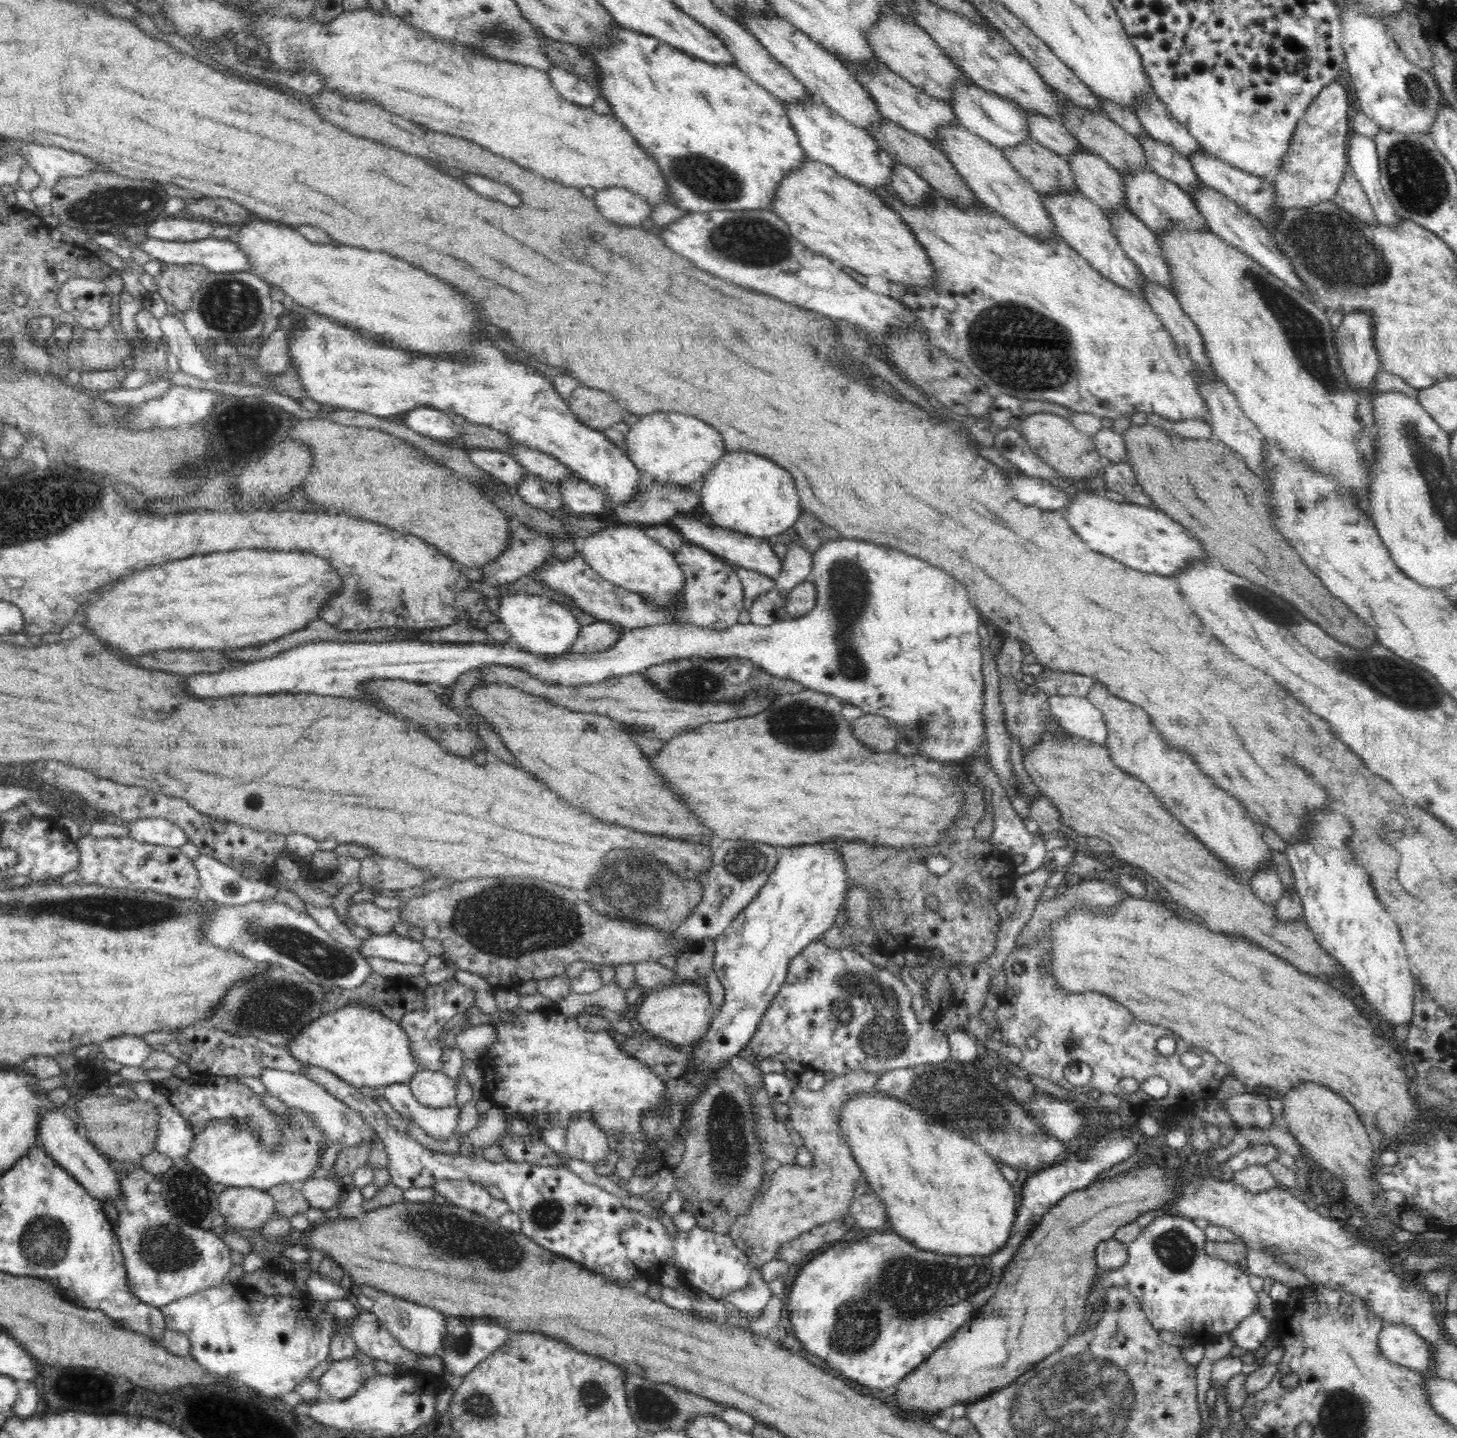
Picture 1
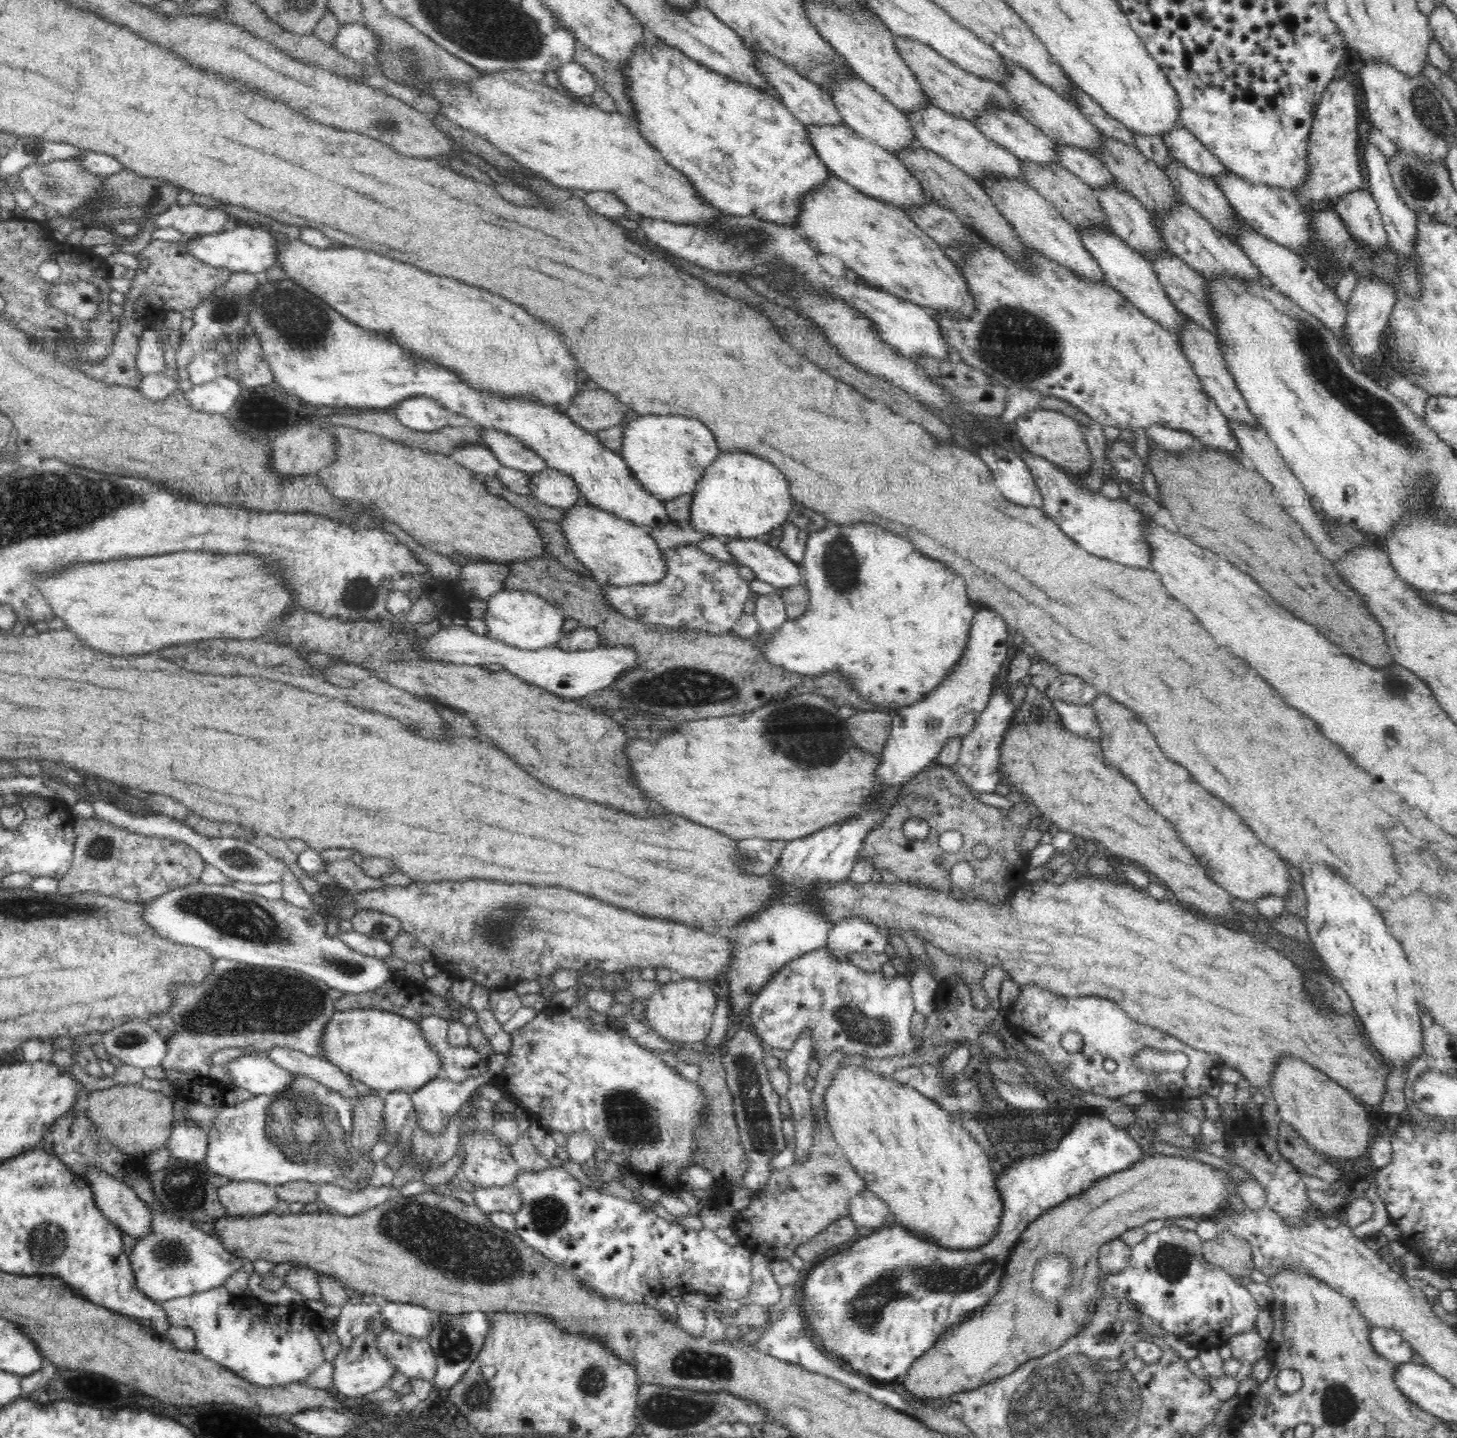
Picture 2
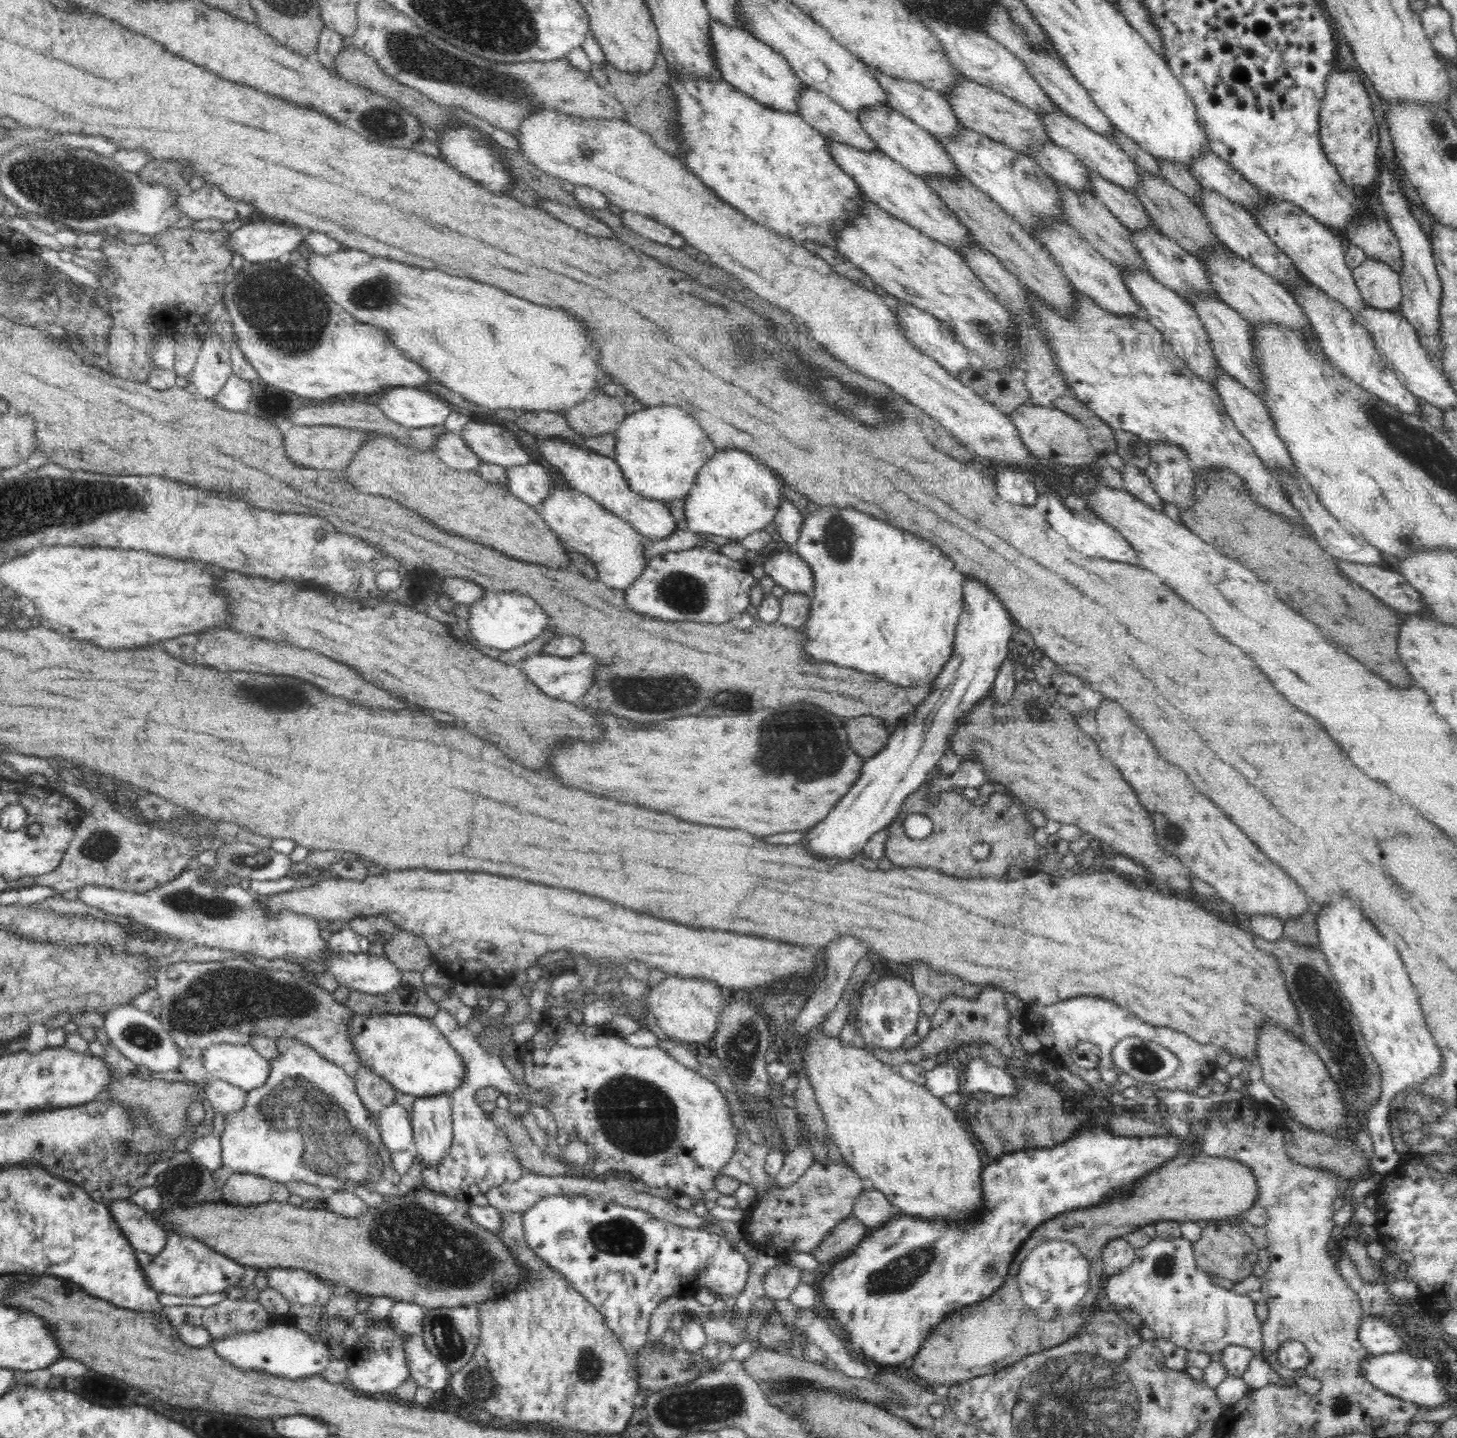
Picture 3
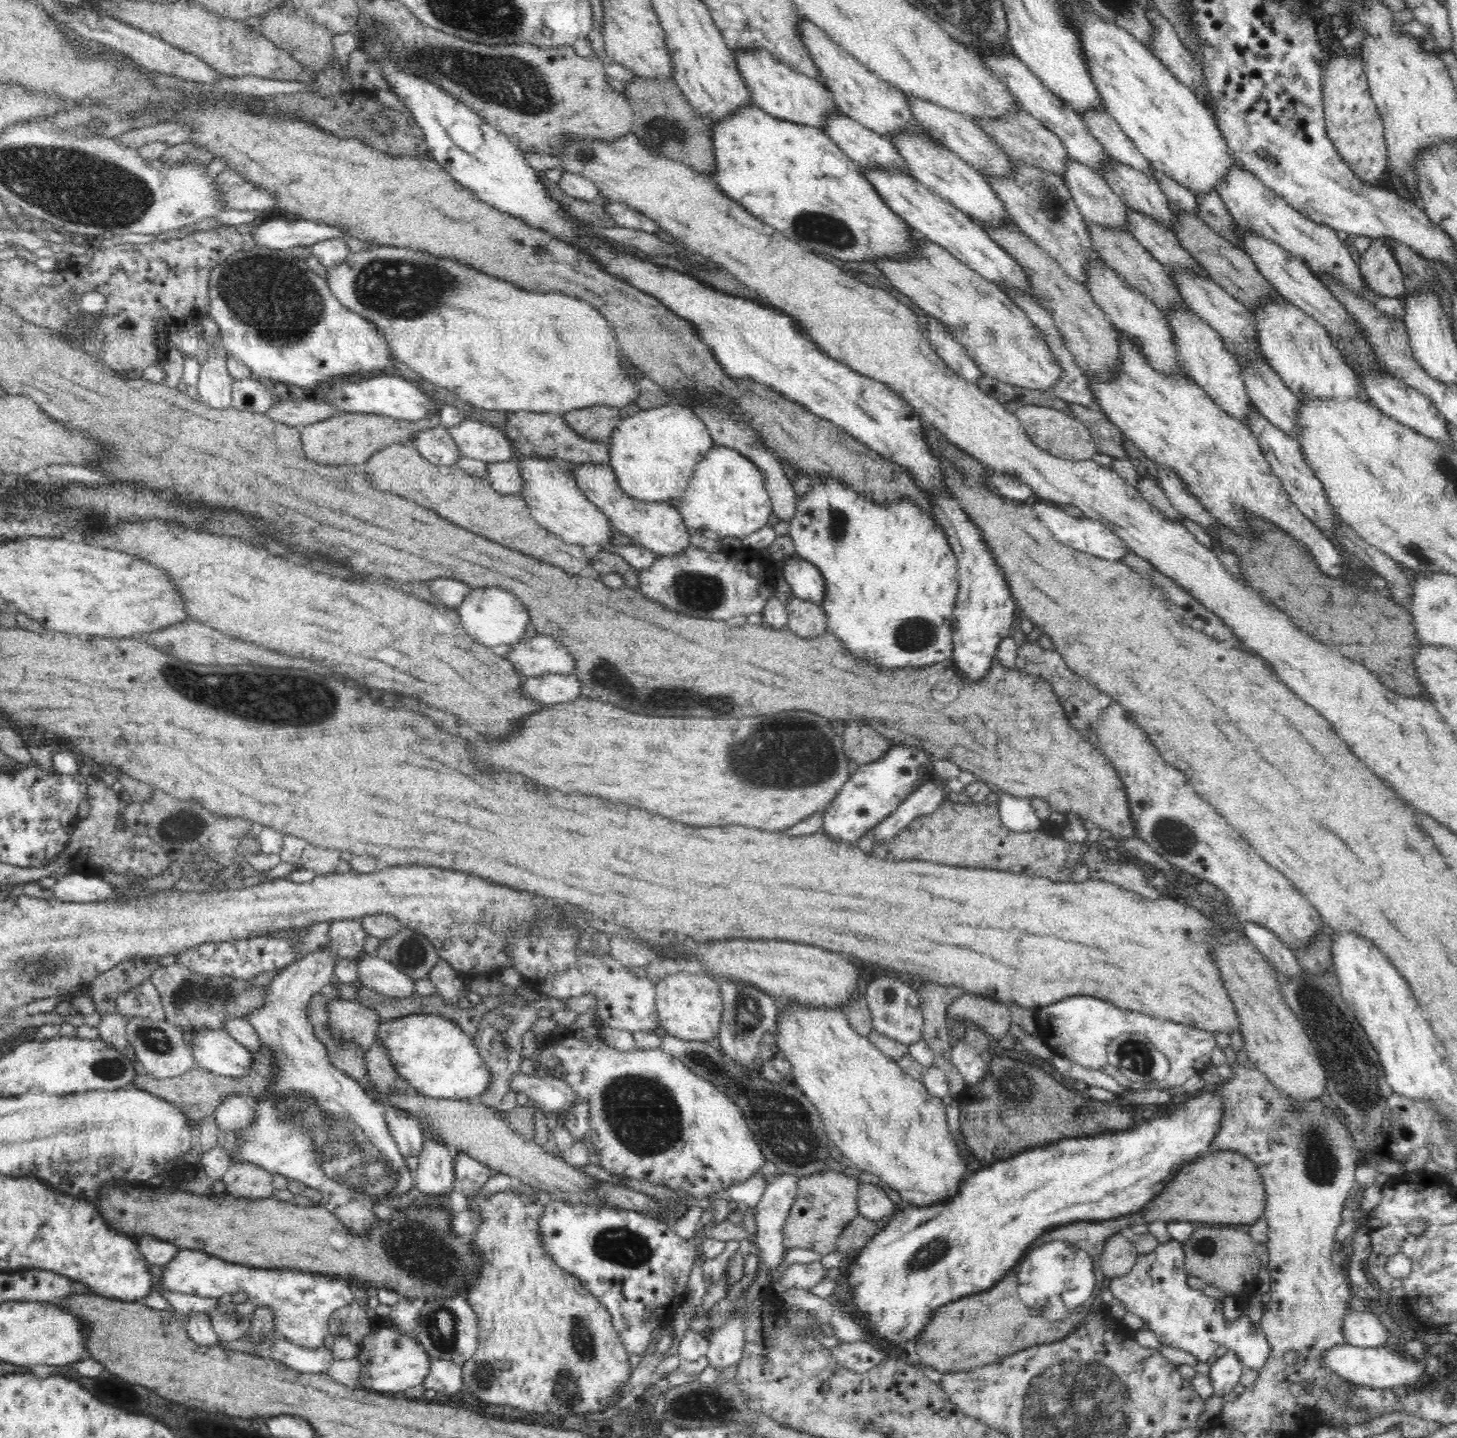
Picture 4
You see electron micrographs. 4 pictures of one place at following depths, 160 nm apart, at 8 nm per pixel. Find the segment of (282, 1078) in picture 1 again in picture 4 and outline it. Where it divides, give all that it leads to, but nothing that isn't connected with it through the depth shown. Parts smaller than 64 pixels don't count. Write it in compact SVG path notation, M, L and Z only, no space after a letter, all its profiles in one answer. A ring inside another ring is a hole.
M200 1029L192 1034L191 1051L196 1066L225 1077L245 1075L253 1063L254 1053L232 1038L226 1030Z

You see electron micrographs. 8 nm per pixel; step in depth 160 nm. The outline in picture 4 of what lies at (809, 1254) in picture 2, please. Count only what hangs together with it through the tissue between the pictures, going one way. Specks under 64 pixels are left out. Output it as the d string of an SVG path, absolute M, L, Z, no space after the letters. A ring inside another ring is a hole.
M858 1215L853 1218L848 1227L838 1238L836 1250L844 1253L858 1251L864 1248L874 1236L881 1232L875 1220L870 1220Z

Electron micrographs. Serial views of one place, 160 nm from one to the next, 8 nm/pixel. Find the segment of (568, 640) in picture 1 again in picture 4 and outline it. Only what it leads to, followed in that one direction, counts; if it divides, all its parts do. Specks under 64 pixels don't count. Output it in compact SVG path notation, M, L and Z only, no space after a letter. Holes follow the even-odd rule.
M472 588L455 609L466 632L475 641L491 648L501 644L512 644L524 638L526 624L530 622L528 612L516 600L516 596L502 588Z

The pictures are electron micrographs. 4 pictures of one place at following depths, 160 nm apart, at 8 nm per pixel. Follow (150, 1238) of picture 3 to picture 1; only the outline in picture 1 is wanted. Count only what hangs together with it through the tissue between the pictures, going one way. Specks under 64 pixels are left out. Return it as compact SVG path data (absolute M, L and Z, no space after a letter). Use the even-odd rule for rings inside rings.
M46 1110L42 1112L38 1124L38 1139L50 1157L64 1168L92 1196L102 1202L112 1202L121 1198L121 1182L111 1162L86 1138L77 1127L76 1121L69 1118L64 1110Z

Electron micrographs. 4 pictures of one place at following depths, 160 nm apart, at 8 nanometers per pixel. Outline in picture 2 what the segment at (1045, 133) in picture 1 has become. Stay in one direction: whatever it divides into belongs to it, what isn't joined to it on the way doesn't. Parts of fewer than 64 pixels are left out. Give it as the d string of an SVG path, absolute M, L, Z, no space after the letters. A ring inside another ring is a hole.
M1057 143L1056 151L1058 151L1058 154L1056 154L1057 161L1090 188L1098 191L1106 188L1106 186L1118 185L1115 182L1115 176L1110 173L1100 158L1094 154L1080 150L1075 146Z

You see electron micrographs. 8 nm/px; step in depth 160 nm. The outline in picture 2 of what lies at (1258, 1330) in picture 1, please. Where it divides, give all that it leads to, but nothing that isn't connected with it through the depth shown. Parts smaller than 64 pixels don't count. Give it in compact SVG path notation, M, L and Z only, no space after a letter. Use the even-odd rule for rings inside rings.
M1246 1330L1246 1332L1240 1332L1228 1340L1227 1346L1231 1348L1232 1358L1239 1360L1242 1365L1253 1364L1264 1357L1269 1357L1268 1346L1269 1341L1262 1339L1262 1336L1255 1330Z

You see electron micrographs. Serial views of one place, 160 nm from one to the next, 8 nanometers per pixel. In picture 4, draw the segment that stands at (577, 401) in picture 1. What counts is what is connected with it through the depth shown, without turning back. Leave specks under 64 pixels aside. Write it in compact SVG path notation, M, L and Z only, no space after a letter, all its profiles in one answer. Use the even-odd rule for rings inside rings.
M590 406L563 414L566 424L582 438L607 443L611 434L623 419L618 408Z

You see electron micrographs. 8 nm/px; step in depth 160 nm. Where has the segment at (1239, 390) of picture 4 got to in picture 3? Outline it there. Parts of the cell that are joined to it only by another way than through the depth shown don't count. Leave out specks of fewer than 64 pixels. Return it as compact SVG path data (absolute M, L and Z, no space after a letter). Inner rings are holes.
M1135 271L1134 273L1124 273L1124 283L1128 291L1132 293L1132 299L1145 310L1146 318L1157 330L1164 335L1164 339L1172 347L1172 350L1185 362L1185 365L1201 378L1204 382L1214 387L1216 382L1216 368L1219 368L1219 362L1212 351L1210 336L1198 314L1192 309L1192 305L1180 296L1176 291L1166 288L1160 284L1150 272Z

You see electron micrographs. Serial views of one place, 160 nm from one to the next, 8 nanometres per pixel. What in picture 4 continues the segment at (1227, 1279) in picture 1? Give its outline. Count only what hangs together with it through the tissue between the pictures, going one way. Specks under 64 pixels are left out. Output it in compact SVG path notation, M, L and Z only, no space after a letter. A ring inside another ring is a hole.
M1173 1239L1160 1243L1152 1252L1140 1253L1130 1272L1125 1275L1114 1276L1110 1280L1112 1295L1124 1303L1126 1312L1142 1318L1162 1345L1181 1348L1193 1354L1198 1362L1203 1363L1210 1362L1214 1358L1216 1348L1224 1345L1228 1350L1237 1354L1237 1357L1246 1368L1252 1368L1252 1370L1256 1371L1262 1370L1271 1350L1264 1331L1262 1331L1258 1323L1253 1322L1244 1313L1233 1323L1227 1325L1224 1321L1222 1300L1210 1298L1210 1296L1201 1293L1200 1290L1191 1288L1186 1282L1189 1274L1185 1271L1184 1257L1185 1254L1182 1250L1181 1242Z

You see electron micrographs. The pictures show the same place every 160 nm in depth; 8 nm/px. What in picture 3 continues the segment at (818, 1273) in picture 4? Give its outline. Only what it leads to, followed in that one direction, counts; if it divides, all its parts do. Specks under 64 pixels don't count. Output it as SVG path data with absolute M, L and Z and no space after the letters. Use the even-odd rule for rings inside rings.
M786 1262L782 1266L776 1266L772 1270L768 1270L766 1278L764 1278L764 1294L773 1300L787 1300L792 1290L800 1284L802 1278L802 1270L792 1267Z

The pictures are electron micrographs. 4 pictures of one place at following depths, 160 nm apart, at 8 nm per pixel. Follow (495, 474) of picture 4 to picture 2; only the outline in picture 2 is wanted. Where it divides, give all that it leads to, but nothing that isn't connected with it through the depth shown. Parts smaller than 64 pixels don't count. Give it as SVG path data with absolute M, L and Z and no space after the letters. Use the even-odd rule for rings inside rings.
M546 467L532 475L529 496L548 506L567 509L581 504L576 483L559 470Z

